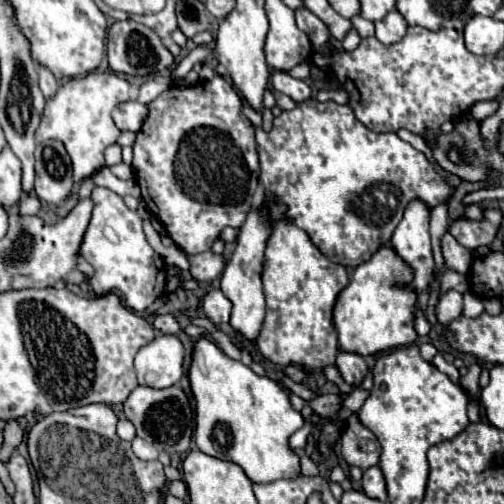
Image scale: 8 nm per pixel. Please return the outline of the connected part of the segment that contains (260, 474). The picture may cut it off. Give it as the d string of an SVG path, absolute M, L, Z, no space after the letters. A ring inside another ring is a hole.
M208 336L194 342L188 378L196 402L194 440L202 452L236 462L252 482L300 476L300 460L290 450L288 438L304 426L304 418L290 406L286 392L274 380L232 360Z

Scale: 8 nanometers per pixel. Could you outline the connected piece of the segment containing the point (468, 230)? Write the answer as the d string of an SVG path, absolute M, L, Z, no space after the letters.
M488 210L484 212L482 222L474 222L468 218L452 222L450 232L462 246L466 246L468 250L474 250L478 246L490 246L500 224L502 224L500 210Z

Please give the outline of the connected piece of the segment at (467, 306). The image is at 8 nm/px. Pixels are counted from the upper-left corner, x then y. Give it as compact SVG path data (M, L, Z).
M464 292L464 316L470 316L470 318L478 318L480 314L484 312L484 304L478 296L474 296L472 292Z

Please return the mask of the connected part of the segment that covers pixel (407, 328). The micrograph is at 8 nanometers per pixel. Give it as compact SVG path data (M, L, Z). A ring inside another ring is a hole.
M382 246L368 262L358 266L334 306L334 328L338 332L340 348L360 356L370 356L382 350L414 344L418 334L414 330L416 292L410 286L412 280L414 270L392 246Z

